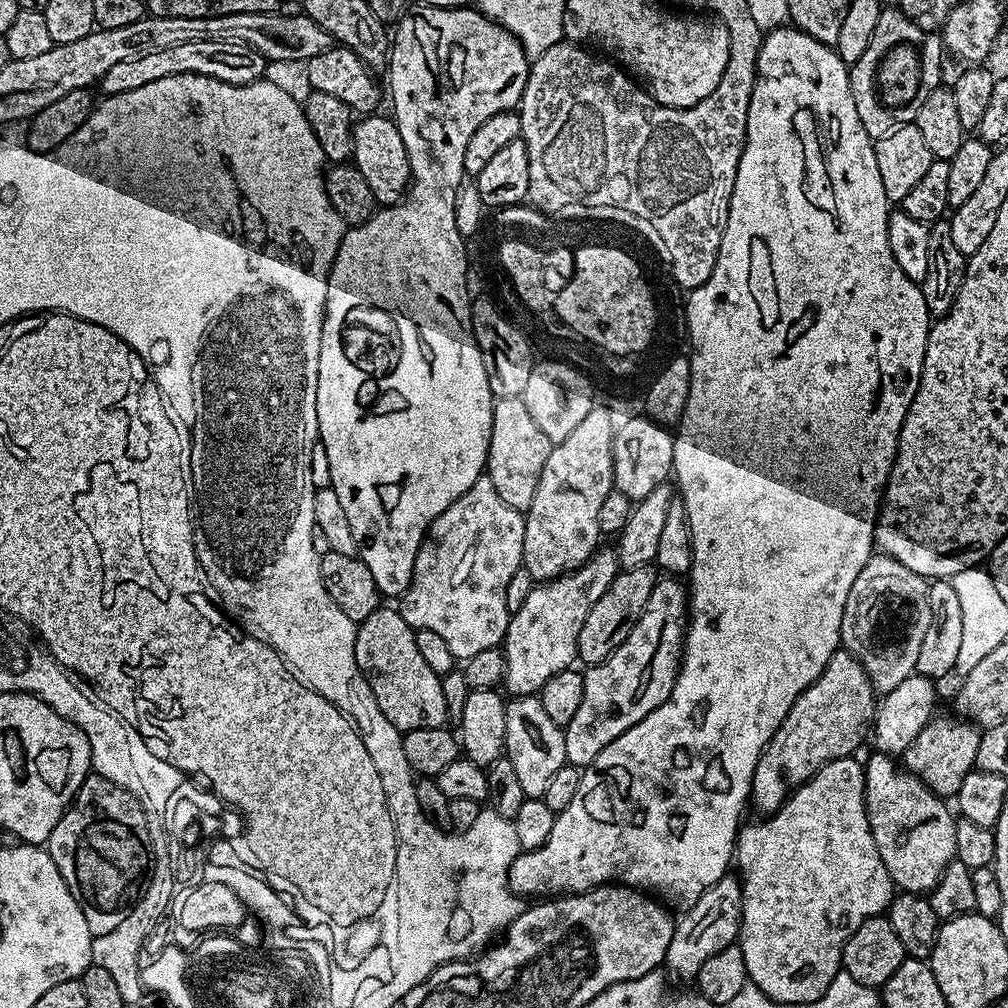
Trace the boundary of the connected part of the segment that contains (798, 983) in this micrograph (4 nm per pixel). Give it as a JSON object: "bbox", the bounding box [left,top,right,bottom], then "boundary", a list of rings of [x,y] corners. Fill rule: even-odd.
{"bbox":[734,756,894,1006],"boundary":[[[844,756],[841,760],[835,760],[824,764],[815,772],[805,784],[799,785],[785,800],[784,805],[778,811],[771,813],[767,818],[756,818],[753,824],[745,823],[736,834],[736,850],[734,853],[735,867],[740,867],[739,875],[742,877],[744,897],[742,898],[741,928],[738,943],[742,950],[742,958],[746,958],[746,970],[751,983],[756,985],[772,1000],[776,1000],[782,1006],[788,1004],[800,1004],[807,1006],[822,994],[834,982],[836,975],[842,971],[840,959],[844,943],[866,922],[866,918],[879,916],[888,907],[894,895],[894,885],[882,858],[878,854],[878,846],[874,846],[872,831],[868,825],[868,815],[864,805],[864,764],[856,761],[852,756]]]}

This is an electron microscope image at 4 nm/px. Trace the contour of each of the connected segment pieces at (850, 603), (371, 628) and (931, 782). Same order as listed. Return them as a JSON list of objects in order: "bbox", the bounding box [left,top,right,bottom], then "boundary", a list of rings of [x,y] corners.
[{"bbox":[840,551,932,693],"boundary":[[[882,551],[862,566],[862,574],[850,586],[846,610],[842,610],[840,642],[843,651],[858,658],[877,693],[894,690],[906,678],[917,675],[922,638],[926,638],[926,630],[932,625],[928,586],[925,577],[914,574],[914,570]]]},{"bbox":[354,606,448,733],"boundary":[[[381,606],[370,614],[370,618],[359,621],[356,626],[356,641],[354,642],[354,658],[358,662],[358,670],[370,682],[370,690],[374,690],[374,698],[378,698],[378,707],[382,709],[382,714],[398,726],[402,733],[410,730],[418,730],[422,726],[434,726],[435,728],[445,727],[448,720],[445,695],[442,694],[442,680],[422,658],[422,653],[418,650],[416,641],[417,629],[412,628],[402,618],[402,614],[395,607],[387,608]]]},{"bbox":[902,715,981,798],"boundary":[[[933,715],[922,734],[918,734],[918,738],[906,746],[902,764],[907,771],[920,777],[937,796],[952,798],[962,786],[962,778],[966,778],[966,774],[976,768],[981,729],[967,719],[940,715]]]}]

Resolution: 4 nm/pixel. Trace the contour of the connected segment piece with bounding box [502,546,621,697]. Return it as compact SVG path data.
M604 546L580 568L537 583L530 590L526 602L522 602L522 610L511 613L502 645L506 662L504 684L512 691L513 697L539 693L541 686L549 678L554 678L554 674L577 663L578 634L582 634L582 622L586 622L590 606L606 594L619 571L621 567L615 551Z

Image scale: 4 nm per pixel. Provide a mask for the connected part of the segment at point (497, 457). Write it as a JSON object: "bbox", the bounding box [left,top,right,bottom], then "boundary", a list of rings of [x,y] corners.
{"bbox":[486,396,553,513],"boundary":[[[501,396],[493,403],[486,474],[490,482],[494,482],[494,490],[498,490],[506,506],[514,506],[514,510],[527,513],[530,502],[534,502],[534,494],[542,478],[542,466],[546,466],[546,458],[550,458],[553,443],[534,423],[534,417],[530,410],[526,410],[523,398]]]}

